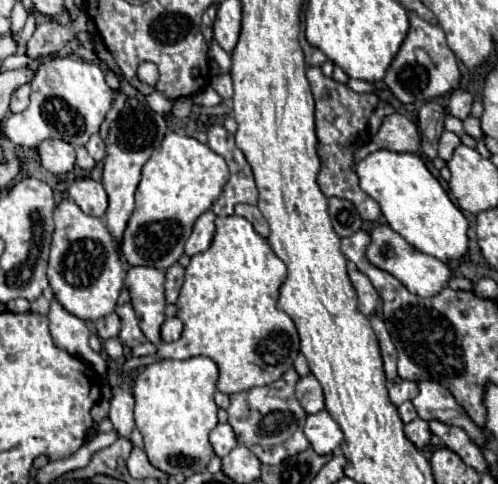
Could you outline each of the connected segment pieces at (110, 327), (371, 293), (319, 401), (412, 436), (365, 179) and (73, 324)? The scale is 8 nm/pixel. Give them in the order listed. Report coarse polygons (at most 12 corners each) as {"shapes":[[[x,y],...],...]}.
{"shapes":[[[107,314],[95,320],[101,340],[119,334],[119,316]],[[355,264],[347,272],[357,294],[359,312],[369,316],[379,302],[371,280]],[[313,374],[297,382],[297,398],[307,414],[325,408]],[[425,420],[405,426],[405,436],[421,450],[431,440]],[[371,152],[361,190],[441,262],[467,252],[467,218],[419,154]],[[51,300],[53,342],[99,374],[107,362],[89,348],[85,320]]]}

